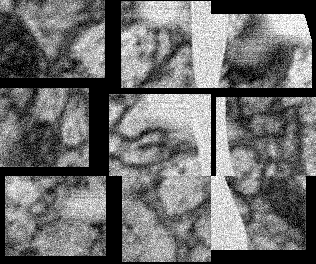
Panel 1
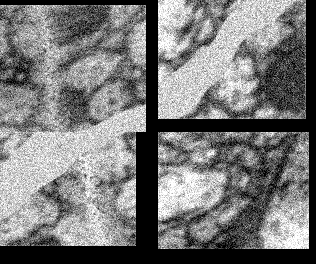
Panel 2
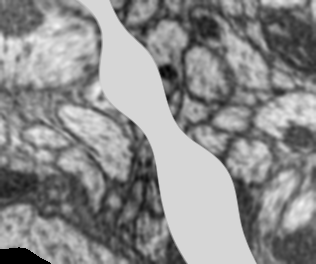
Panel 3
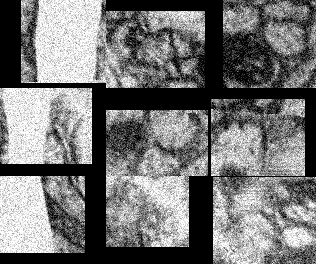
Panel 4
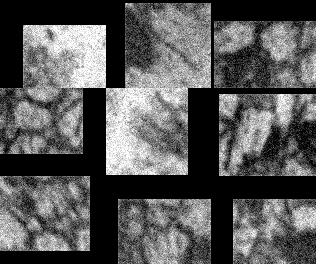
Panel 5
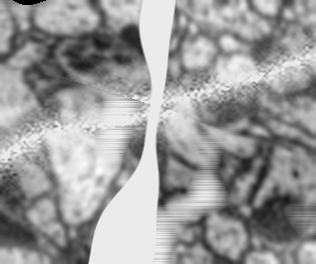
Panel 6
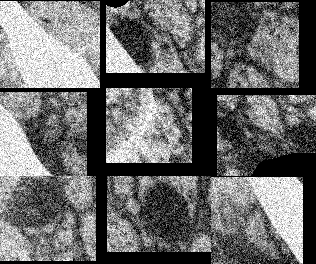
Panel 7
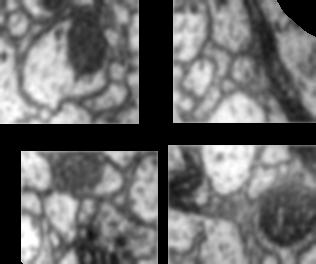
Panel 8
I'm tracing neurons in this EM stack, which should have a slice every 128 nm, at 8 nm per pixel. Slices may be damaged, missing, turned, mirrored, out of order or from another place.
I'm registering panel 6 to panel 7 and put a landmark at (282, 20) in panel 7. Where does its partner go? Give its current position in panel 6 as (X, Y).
(278, 93)

